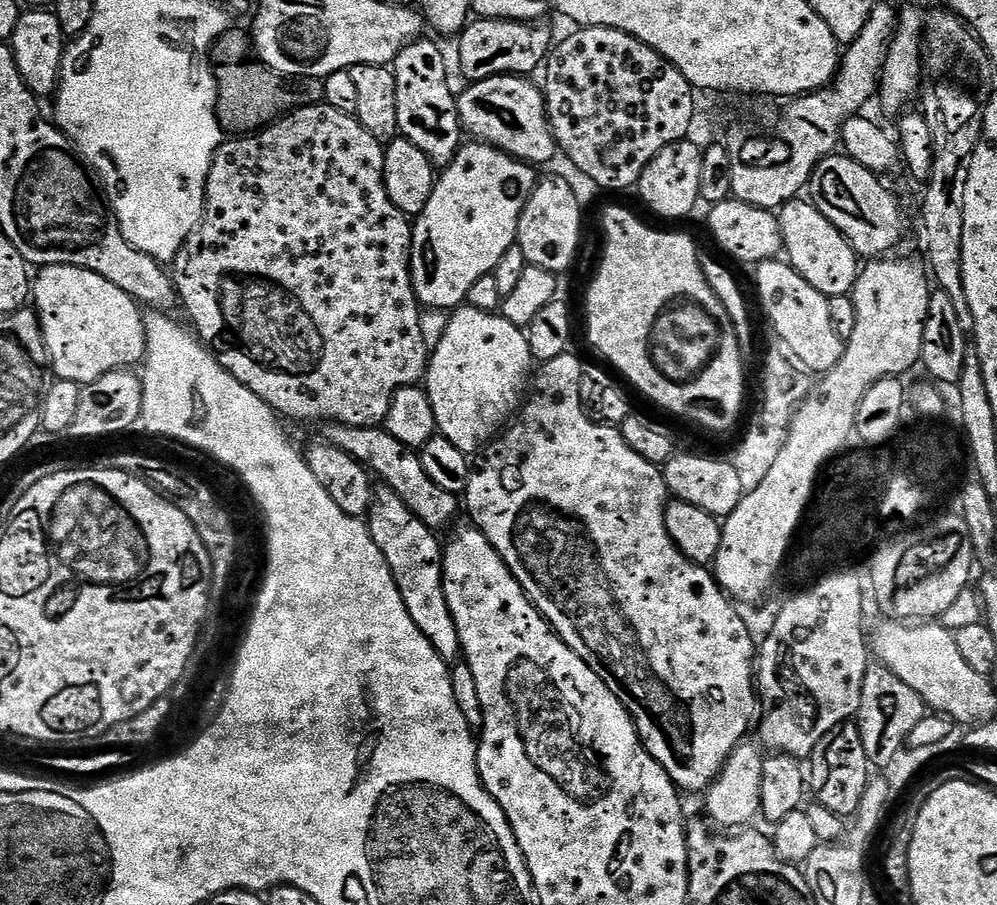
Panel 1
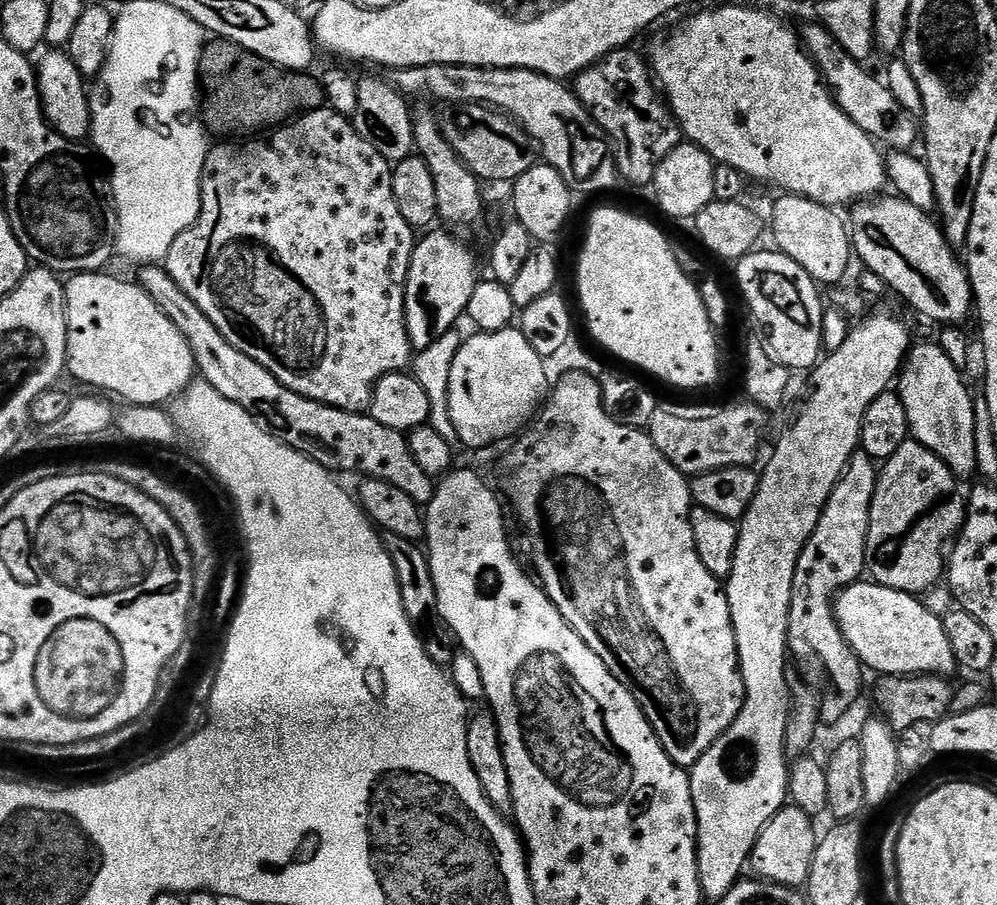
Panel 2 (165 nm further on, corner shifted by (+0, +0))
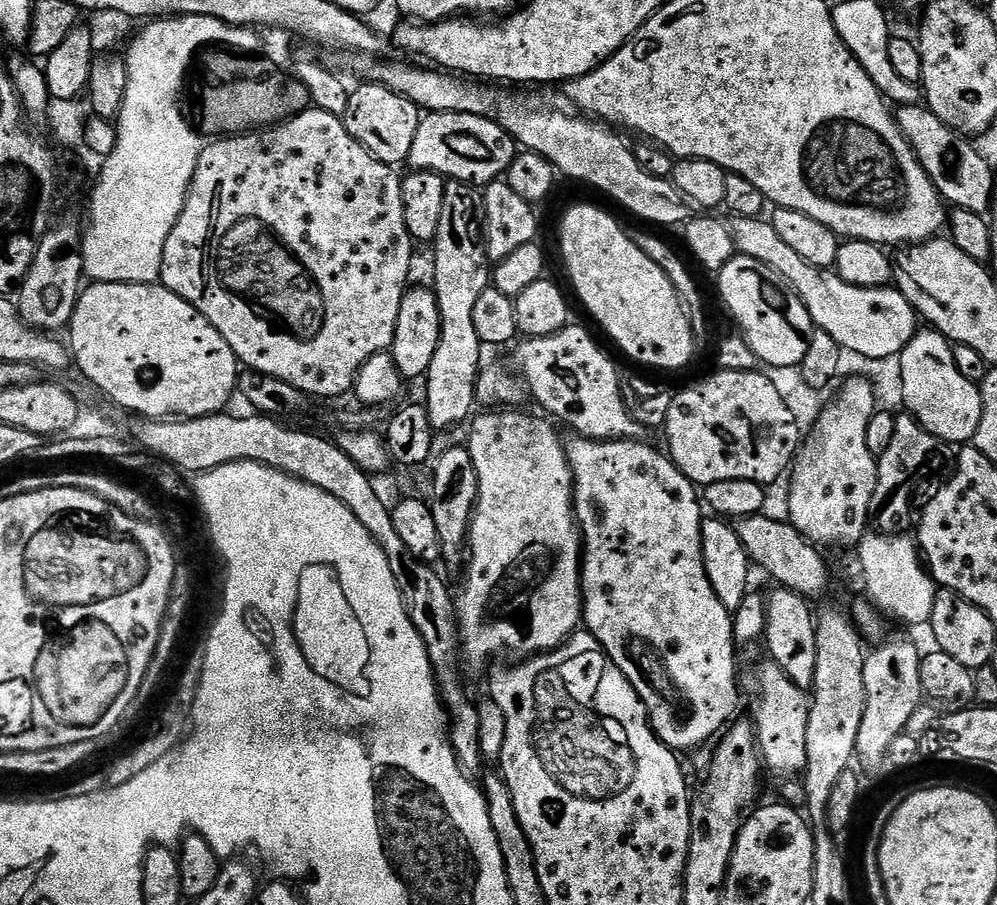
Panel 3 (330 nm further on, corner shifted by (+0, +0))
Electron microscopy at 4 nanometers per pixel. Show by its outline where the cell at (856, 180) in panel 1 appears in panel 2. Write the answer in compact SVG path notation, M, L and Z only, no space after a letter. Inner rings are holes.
M888 195L869 198L851 209L850 235L859 263L861 260L882 283L889 284L926 319L937 320L940 326L959 325L974 308L967 267L961 257L960 260L956 257L959 255L944 236L944 229L929 213L910 206L910 202L898 195Z

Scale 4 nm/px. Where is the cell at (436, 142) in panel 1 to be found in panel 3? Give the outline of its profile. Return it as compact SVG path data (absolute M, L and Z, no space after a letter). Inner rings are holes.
M448 180L444 189L446 195L442 198L442 218L438 221L438 234L434 241L436 273L432 276L431 284L438 302L440 341L426 377L426 407L432 427L436 430L451 430L463 425L463 420L467 421L473 415L472 407L477 407L476 383L482 367L482 345L478 330L474 327L474 306L482 290L490 287L493 274L486 254L483 191L460 180Z

